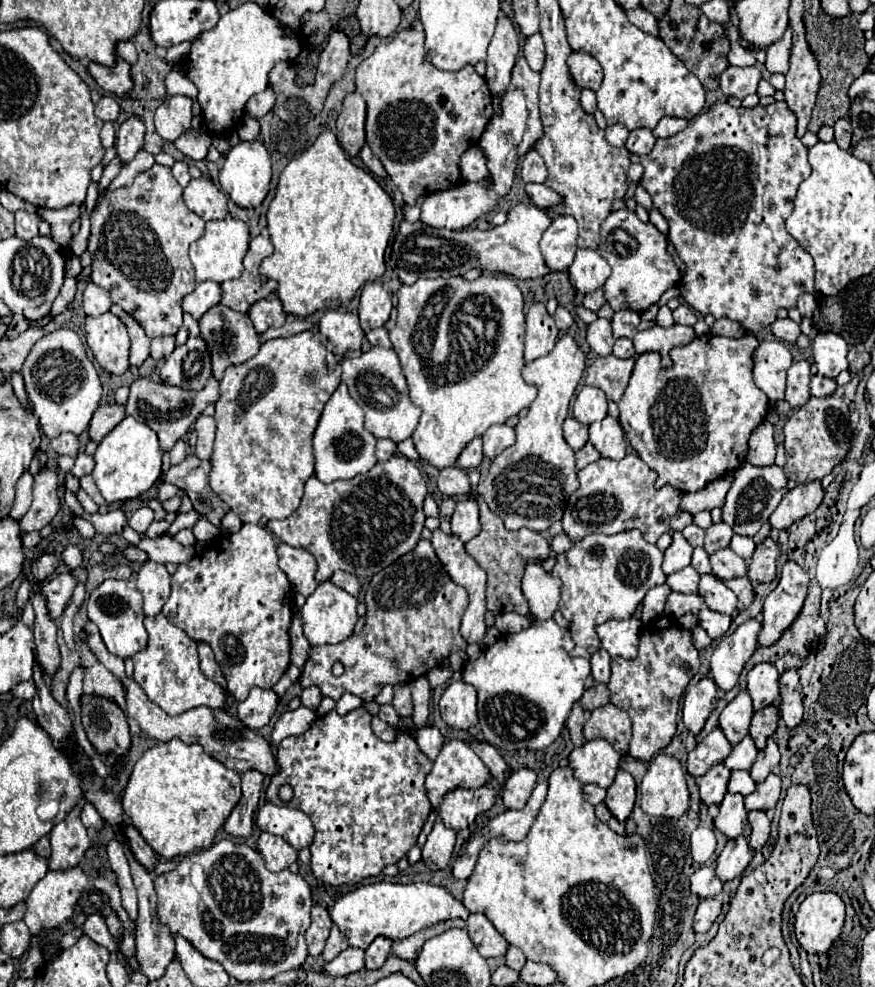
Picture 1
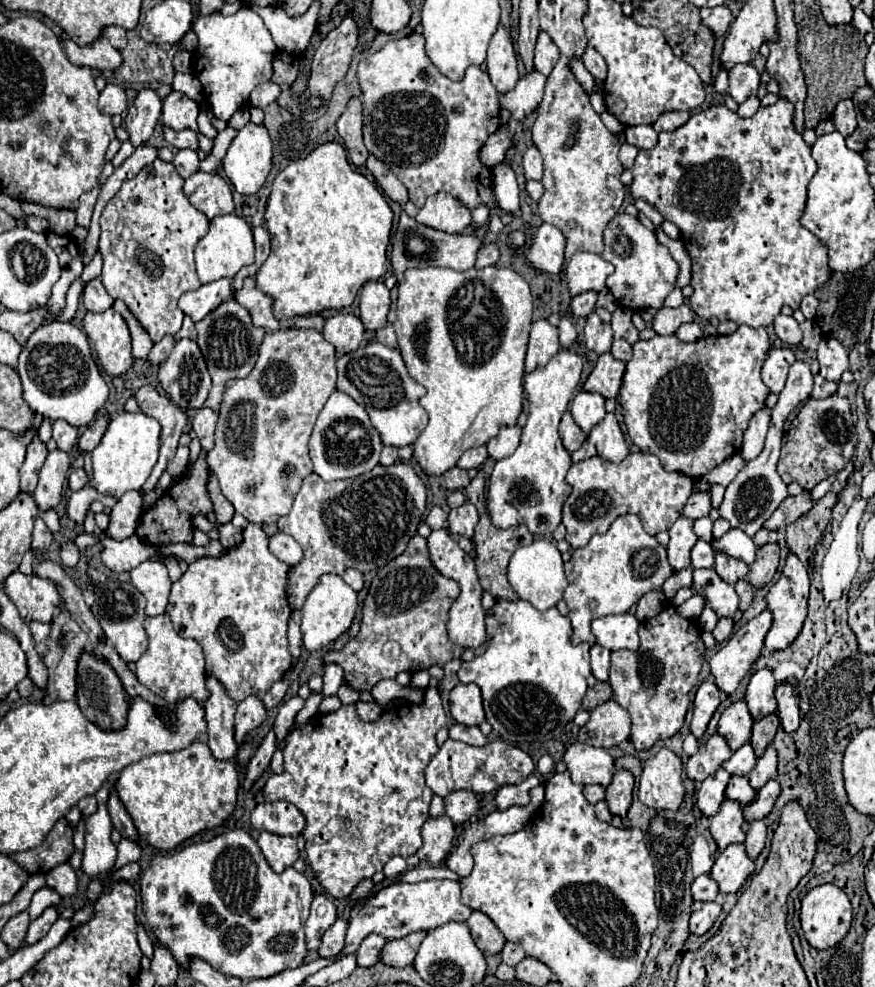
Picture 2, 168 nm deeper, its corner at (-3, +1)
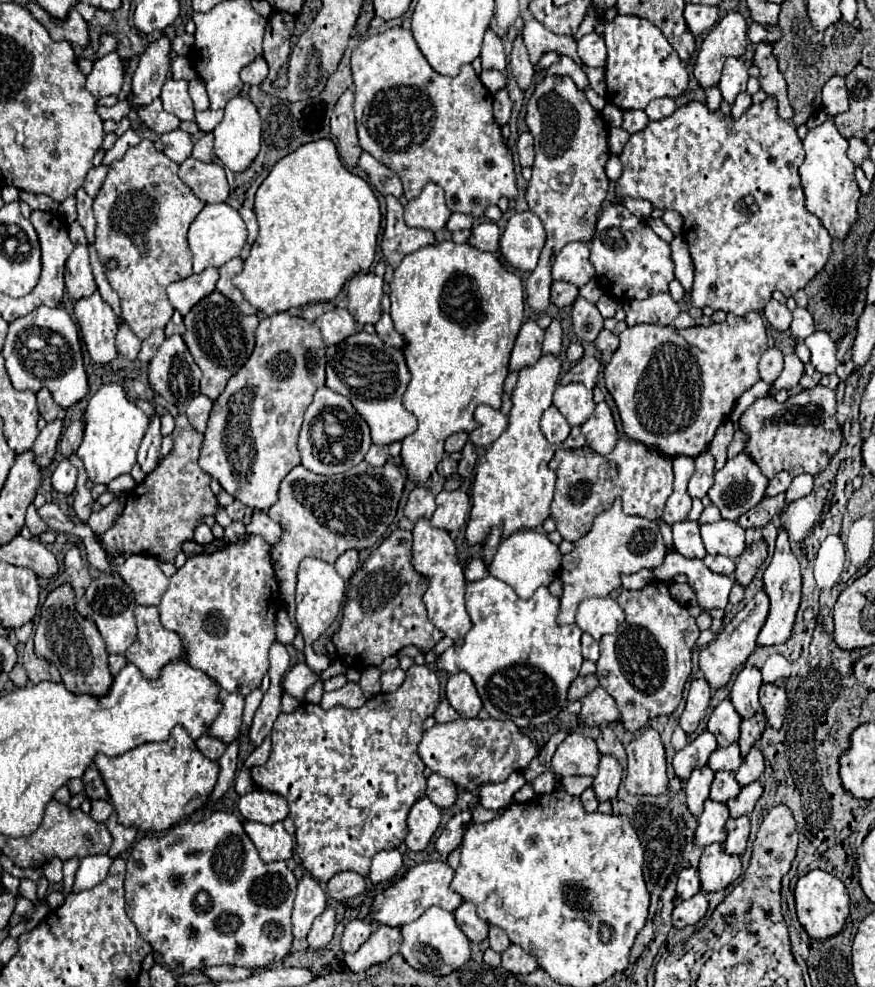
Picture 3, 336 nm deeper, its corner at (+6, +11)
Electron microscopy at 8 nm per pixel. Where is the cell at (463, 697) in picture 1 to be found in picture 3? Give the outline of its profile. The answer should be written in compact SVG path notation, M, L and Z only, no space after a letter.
M455 673L447 681L447 691L445 691L451 707L461 715L461 717L477 717L481 711L481 699L477 695L477 689L473 685L473 679L467 673Z

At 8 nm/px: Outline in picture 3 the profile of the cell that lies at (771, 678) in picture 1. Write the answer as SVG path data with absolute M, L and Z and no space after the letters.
M745 667L735 683L733 683L733 689L731 689L731 703L735 707L735 711L747 719L747 717L753 717L761 705L759 705L759 687L761 687L761 671L757 667Z

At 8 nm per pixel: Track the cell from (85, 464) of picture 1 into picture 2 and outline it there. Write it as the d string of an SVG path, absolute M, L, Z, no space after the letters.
M72 469L72 473L70 473L70 479L68 479L68 485L70 485L70 489L72 489L72 491L76 491L76 489L82 489L86 483L88 483L86 471L84 471L84 469Z

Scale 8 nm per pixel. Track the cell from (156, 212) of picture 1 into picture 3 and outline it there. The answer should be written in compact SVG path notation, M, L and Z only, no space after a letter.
M143 139L139 145L131 147L121 159L111 163L107 179L101 191L95 197L95 247L101 255L101 263L107 273L109 285L117 291L121 299L121 315L129 329L145 339L157 327L165 327L173 315L173 307L167 301L165 287L169 283L181 281L193 275L191 267L191 249L187 245L187 229L197 213L203 209L203 203L193 195L193 191L179 179L179 165L171 161L165 153L159 153L149 139Z

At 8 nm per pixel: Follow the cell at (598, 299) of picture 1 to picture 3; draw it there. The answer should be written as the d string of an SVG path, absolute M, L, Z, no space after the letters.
M553 281L551 285L551 303L557 307L567 307L575 301L575 297L579 295L579 289L571 283L563 283L563 281Z

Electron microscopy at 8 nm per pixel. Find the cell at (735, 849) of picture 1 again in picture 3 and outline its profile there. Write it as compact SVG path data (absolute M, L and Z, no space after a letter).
M713 843L703 849L699 859L699 881L703 893L721 891L741 875L741 859L727 855L723 845Z

